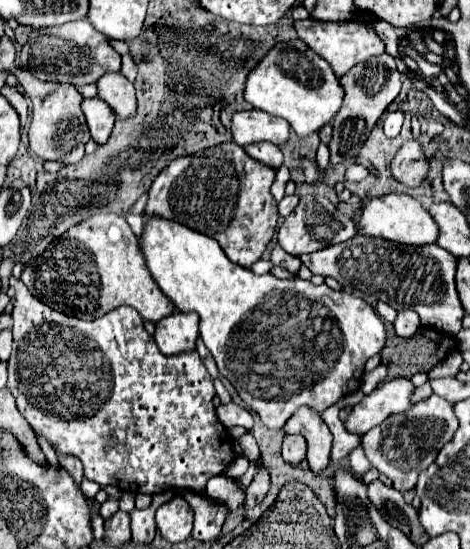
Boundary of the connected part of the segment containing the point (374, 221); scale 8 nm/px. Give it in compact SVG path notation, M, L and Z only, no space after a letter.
M389 193L379 199L369 199L369 203L361 213L361 231L369 237L381 237L387 241L395 241L401 245L415 245L415 247L433 245L437 243L439 237L439 227L429 215L429 211L425 211L415 197L403 193Z

